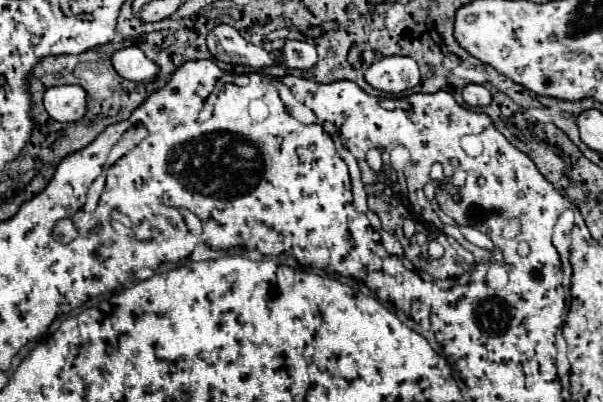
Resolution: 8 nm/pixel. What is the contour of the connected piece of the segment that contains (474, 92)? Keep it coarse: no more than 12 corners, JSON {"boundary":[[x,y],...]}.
{"boundary":[[483,85],[465,87],[465,103],[483,107],[491,103],[491,93]]}

